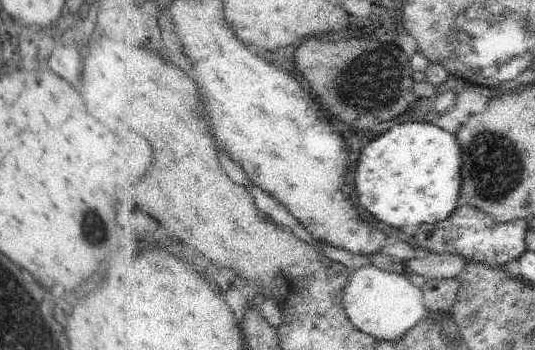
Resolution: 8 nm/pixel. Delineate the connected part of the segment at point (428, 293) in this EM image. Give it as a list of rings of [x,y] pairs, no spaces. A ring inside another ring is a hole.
[[[430,279],[422,287],[425,303],[432,311],[452,312],[462,283],[458,279]]]

